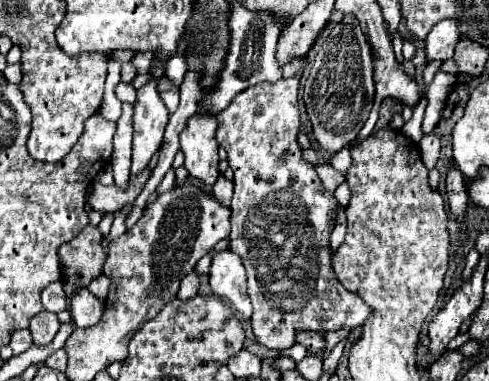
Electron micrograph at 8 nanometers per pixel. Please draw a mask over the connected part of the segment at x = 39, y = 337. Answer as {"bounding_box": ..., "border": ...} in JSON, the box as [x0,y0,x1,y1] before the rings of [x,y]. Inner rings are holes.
{"bounding_box":[28,310,60,344],"border":[[[48,310],[34,314],[34,318],[30,318],[30,326],[28,326],[28,330],[32,332],[34,344],[48,344],[54,338],[54,334],[58,332],[58,328],[60,328],[60,322],[58,322],[56,314],[48,312]]]}

